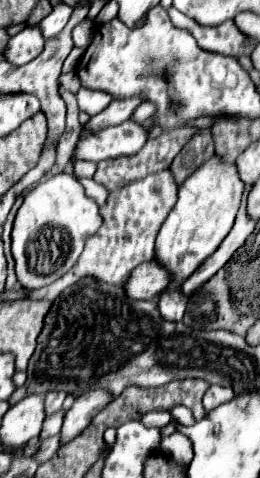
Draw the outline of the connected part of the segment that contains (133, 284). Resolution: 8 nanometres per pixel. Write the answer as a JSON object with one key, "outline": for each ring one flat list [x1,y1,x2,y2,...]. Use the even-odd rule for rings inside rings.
{"outline":[[142,263,140,267,132,269,124,283,124,291,130,299,152,299,168,285,168,271,158,263]]}

